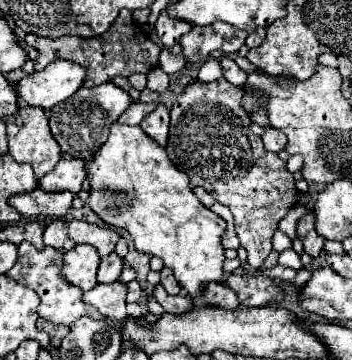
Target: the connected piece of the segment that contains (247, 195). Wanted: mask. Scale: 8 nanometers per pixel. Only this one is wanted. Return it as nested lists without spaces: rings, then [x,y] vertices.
[[[224,78],[216,82],[192,82],[188,84],[182,94],[178,94],[174,106],[172,106],[172,122],[170,122],[170,138],[166,152],[170,160],[188,174],[190,182],[194,186],[202,186],[208,190],[222,206],[226,206],[236,222],[236,236],[240,244],[248,252],[248,264],[252,270],[260,270],[268,254],[272,252],[272,234],[278,228],[280,220],[286,216],[286,212],[296,204],[298,190],[294,186],[294,176],[286,170],[286,162],[278,158],[274,152],[266,152],[262,146],[262,138],[248,130],[250,112],[242,106],[244,92],[232,84],[228,84]]]

